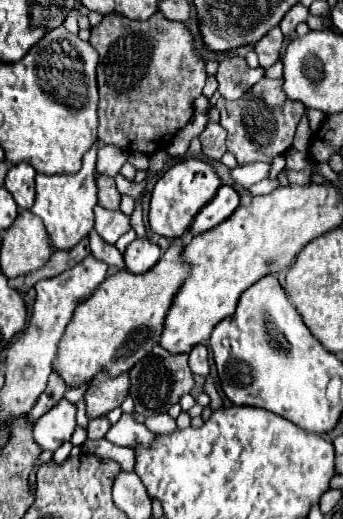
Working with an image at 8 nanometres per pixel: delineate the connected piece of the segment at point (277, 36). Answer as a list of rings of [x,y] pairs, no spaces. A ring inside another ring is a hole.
[[[275,26],[271,32],[267,32],[267,36],[263,36],[263,40],[259,40],[255,44],[259,64],[263,68],[273,66],[277,62],[277,58],[281,56],[281,46],[283,46],[283,32],[279,26]]]

